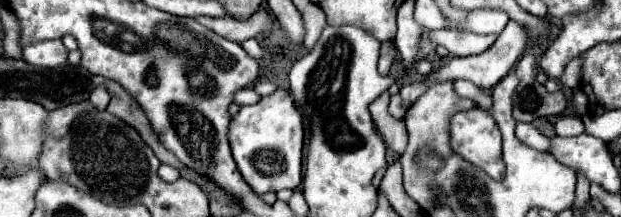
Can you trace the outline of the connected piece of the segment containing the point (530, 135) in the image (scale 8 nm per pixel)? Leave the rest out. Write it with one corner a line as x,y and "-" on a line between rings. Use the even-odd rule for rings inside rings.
517,123
515,133
521,139
521,143
525,143
527,147
533,147
537,151
547,151
549,149
549,139
545,135
541,135
531,123

